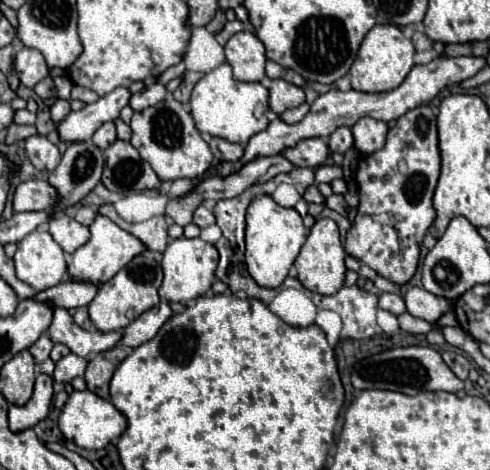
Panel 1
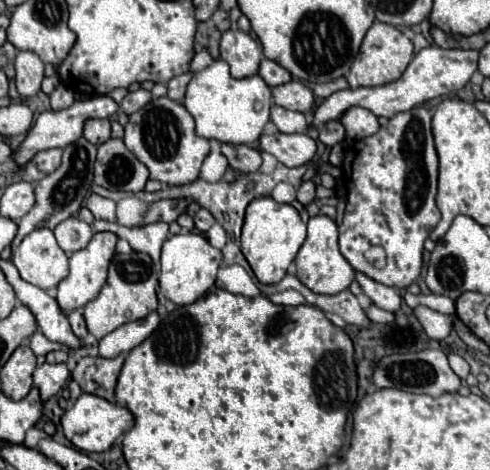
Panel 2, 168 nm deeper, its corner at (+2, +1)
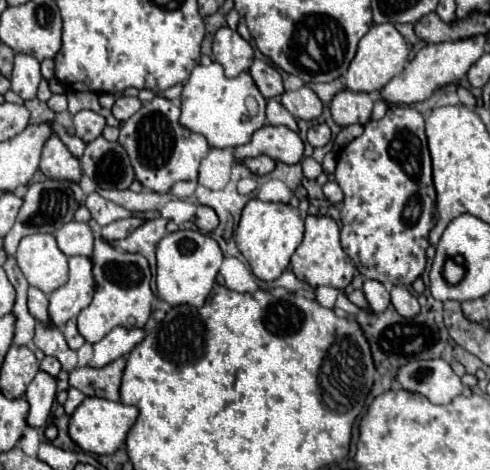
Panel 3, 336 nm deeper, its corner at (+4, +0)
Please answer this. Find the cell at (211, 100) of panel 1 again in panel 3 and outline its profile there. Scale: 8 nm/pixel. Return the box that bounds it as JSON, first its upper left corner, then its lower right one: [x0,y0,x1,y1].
[180,62,266,148]

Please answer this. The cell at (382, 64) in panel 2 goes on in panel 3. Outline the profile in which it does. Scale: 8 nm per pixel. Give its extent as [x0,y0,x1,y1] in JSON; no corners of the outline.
[346,24,408,92]

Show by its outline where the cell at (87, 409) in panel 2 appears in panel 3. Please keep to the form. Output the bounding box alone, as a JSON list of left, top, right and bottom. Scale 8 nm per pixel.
[68,398,138,454]

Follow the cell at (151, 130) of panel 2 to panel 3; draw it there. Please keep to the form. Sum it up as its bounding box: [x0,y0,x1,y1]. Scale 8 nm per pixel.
[118,96,210,192]

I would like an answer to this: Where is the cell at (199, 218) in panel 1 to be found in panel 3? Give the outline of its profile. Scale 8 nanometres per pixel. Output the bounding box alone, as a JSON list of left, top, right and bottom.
[196,206,218,234]

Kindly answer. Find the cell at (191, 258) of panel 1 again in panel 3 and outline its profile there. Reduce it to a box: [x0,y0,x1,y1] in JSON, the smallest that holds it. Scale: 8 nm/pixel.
[156,230,222,306]

